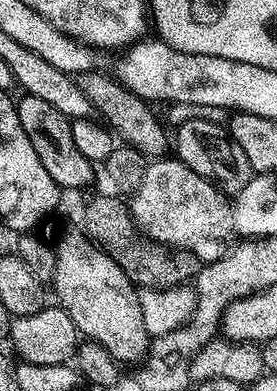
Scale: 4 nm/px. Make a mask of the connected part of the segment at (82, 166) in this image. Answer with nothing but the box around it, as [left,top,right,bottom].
[16,94,96,191]

